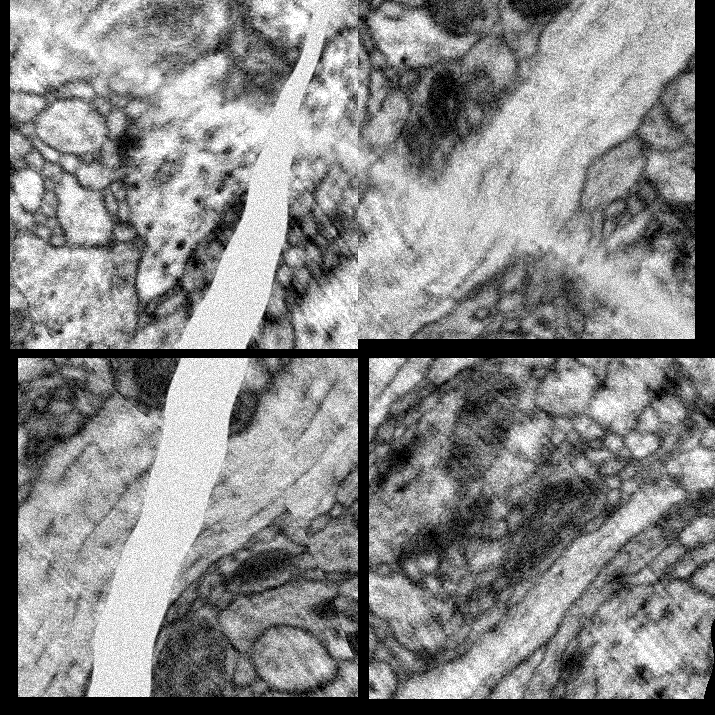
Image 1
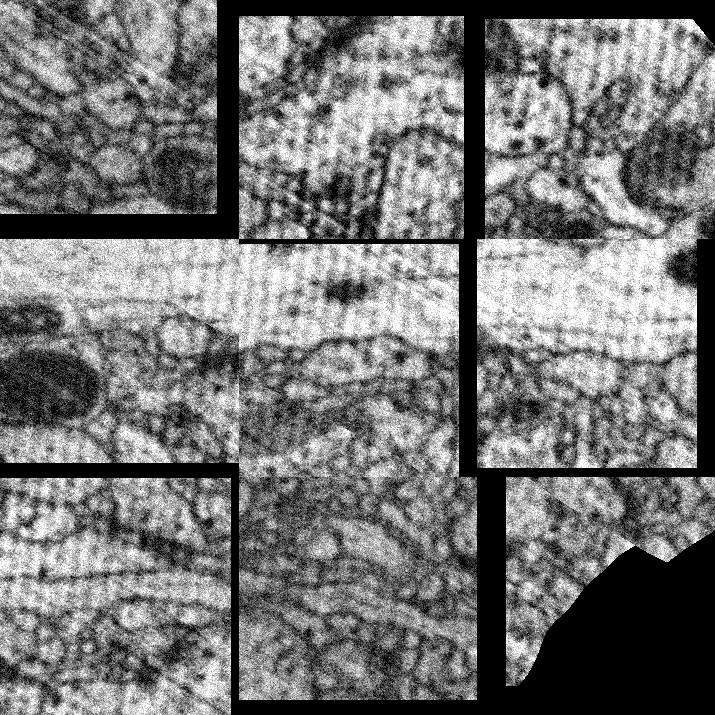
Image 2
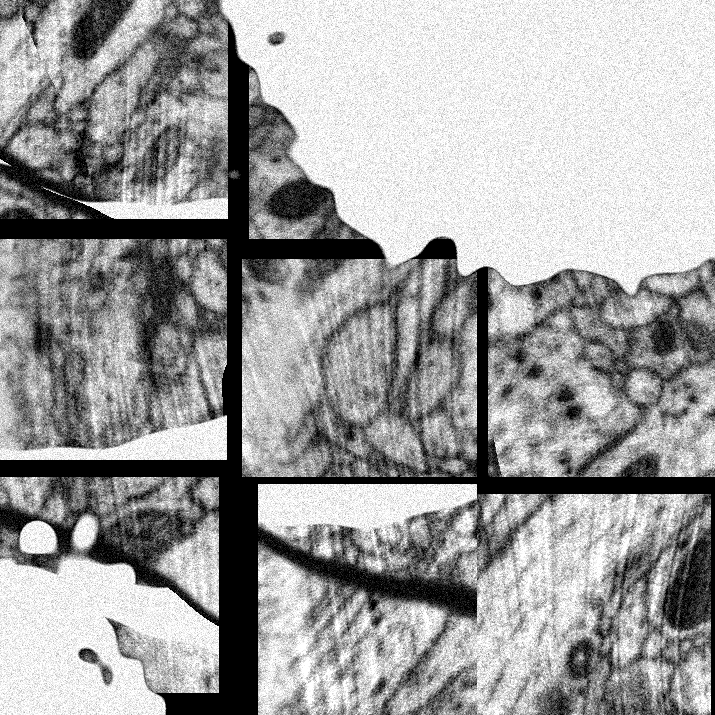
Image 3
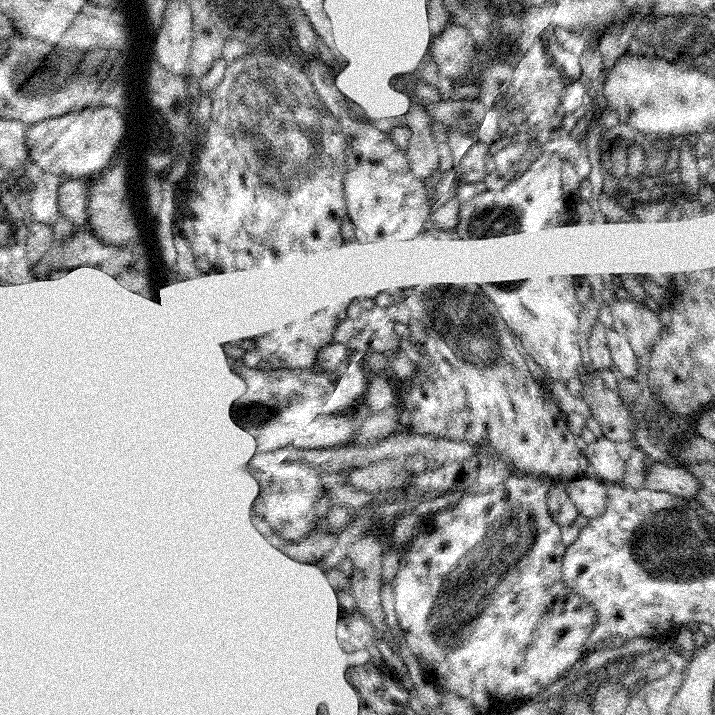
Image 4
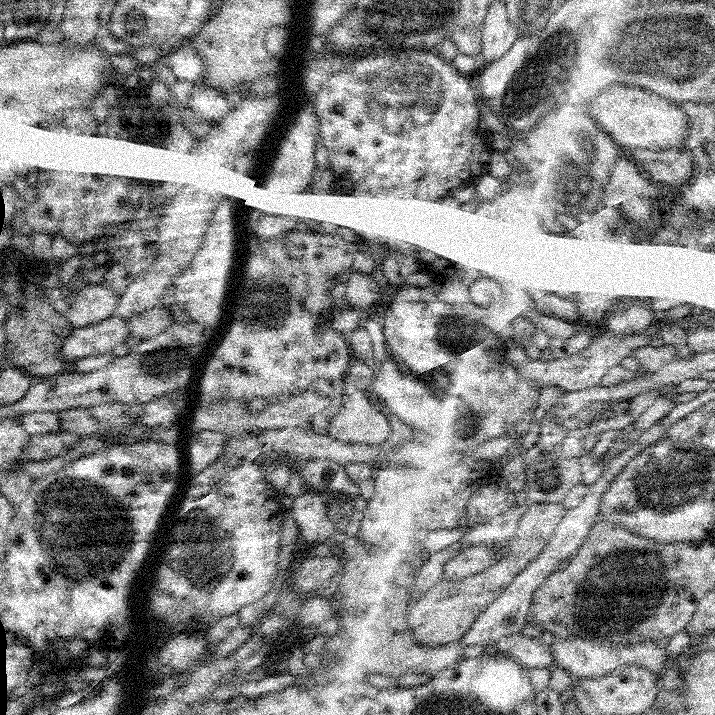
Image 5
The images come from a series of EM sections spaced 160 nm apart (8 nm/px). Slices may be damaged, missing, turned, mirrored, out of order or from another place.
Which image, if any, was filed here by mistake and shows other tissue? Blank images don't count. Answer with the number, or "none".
none

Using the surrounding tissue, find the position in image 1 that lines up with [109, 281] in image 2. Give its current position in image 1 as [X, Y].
[243, 486]

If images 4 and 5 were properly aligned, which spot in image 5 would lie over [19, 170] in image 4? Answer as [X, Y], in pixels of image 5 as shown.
[692, 192]

